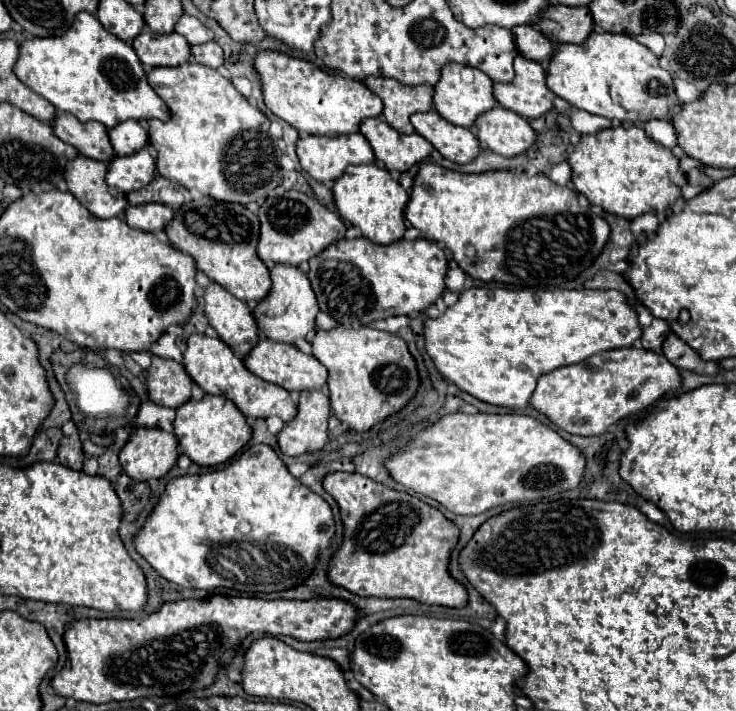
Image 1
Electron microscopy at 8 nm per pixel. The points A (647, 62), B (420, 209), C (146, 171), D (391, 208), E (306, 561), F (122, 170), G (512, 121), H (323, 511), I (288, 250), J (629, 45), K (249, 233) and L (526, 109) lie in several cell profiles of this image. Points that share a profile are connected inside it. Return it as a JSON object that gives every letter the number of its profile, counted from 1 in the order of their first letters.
{"A":1,"B":2,"C":3,"D":4,"E":5,"F":3,"G":6,"H":5,"I":7,"J":1,"K":8,"L":9}

